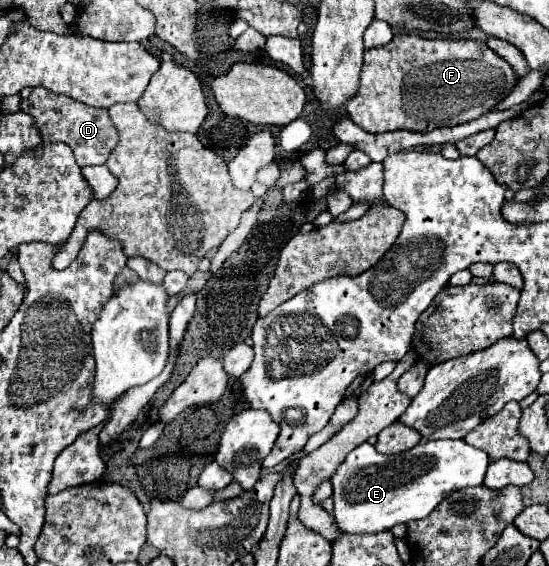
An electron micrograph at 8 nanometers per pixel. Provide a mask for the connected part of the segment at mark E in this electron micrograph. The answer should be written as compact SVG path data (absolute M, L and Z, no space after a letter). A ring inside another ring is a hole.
M427 440L401 454L381 454L369 442L351 450L331 476L331 518L341 534L377 534L395 524L421 520L451 492L483 484L489 456L465 440Z

